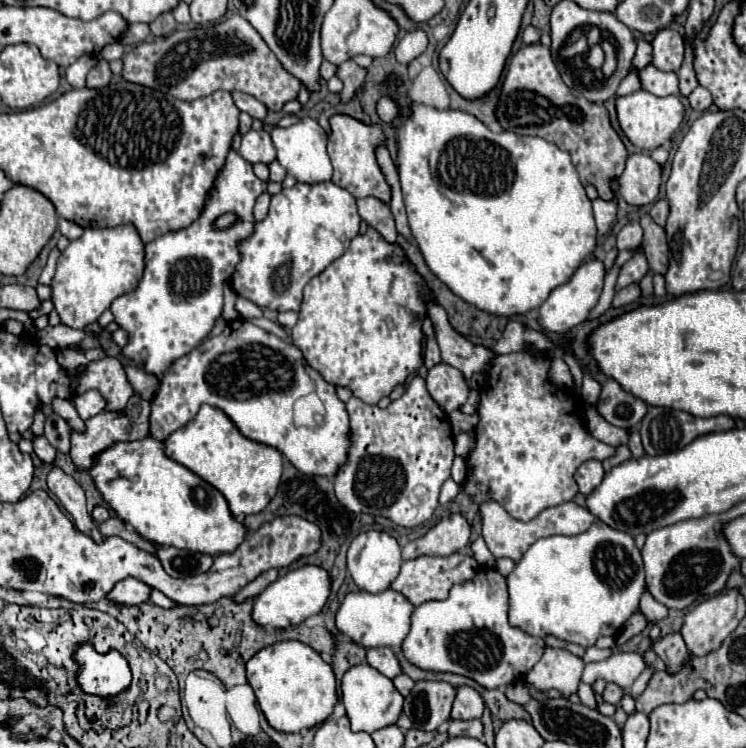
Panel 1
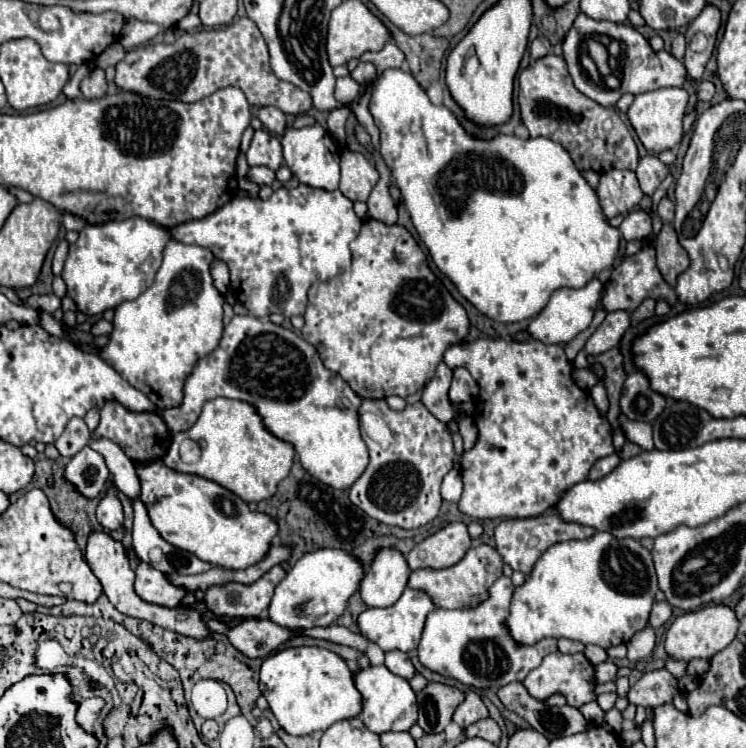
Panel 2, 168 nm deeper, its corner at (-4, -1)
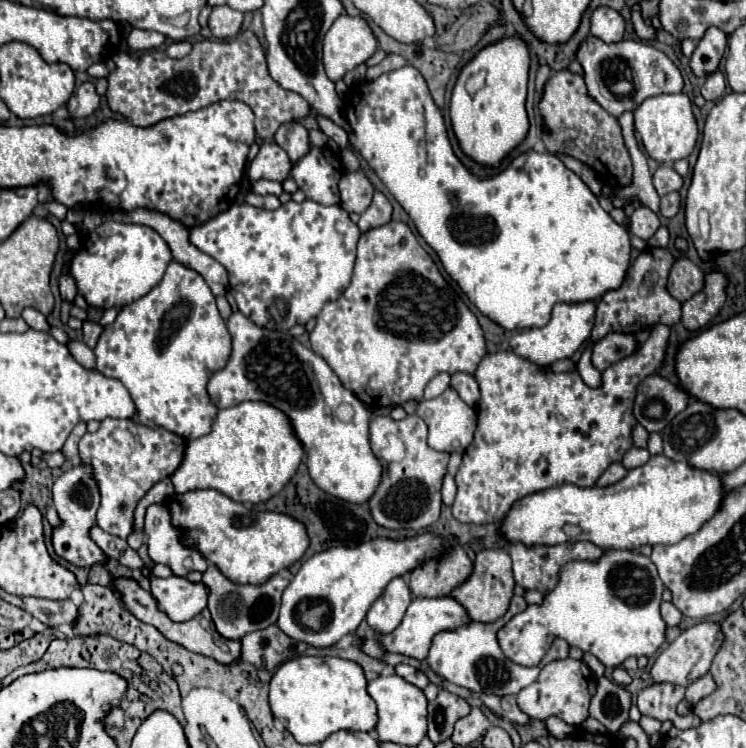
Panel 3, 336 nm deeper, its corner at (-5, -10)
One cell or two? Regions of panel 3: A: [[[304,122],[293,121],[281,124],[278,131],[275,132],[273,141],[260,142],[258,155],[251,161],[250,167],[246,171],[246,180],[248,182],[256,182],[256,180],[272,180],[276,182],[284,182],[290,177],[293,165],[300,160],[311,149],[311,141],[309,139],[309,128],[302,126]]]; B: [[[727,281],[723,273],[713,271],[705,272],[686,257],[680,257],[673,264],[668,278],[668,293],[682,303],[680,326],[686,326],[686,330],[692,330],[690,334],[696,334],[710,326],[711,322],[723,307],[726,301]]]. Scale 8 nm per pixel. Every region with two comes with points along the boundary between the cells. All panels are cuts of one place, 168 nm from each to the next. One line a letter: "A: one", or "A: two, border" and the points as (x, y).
A: two, border (273, 141), (285, 151), (292, 165)
B: two, border (706, 274), (703, 287), (682, 303)

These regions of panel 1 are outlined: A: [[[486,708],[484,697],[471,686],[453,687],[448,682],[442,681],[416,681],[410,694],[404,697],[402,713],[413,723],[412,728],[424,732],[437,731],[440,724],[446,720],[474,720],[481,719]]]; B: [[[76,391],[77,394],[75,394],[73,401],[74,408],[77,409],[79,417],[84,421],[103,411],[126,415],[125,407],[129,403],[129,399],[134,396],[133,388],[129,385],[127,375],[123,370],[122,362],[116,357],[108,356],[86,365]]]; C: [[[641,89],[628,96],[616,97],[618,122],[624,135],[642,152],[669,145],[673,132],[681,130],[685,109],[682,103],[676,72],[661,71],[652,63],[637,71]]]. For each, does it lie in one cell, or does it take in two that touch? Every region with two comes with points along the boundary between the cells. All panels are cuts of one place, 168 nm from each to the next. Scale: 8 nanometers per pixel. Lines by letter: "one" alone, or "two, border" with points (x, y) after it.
A: two, border (456, 687), (456, 694), (450, 709), (450, 719)
B: two, border (77, 393), (88, 389), (96, 389), (104, 399), (105, 410)
C: two, border (642, 89), (662, 96), (669, 94), (679, 95)

